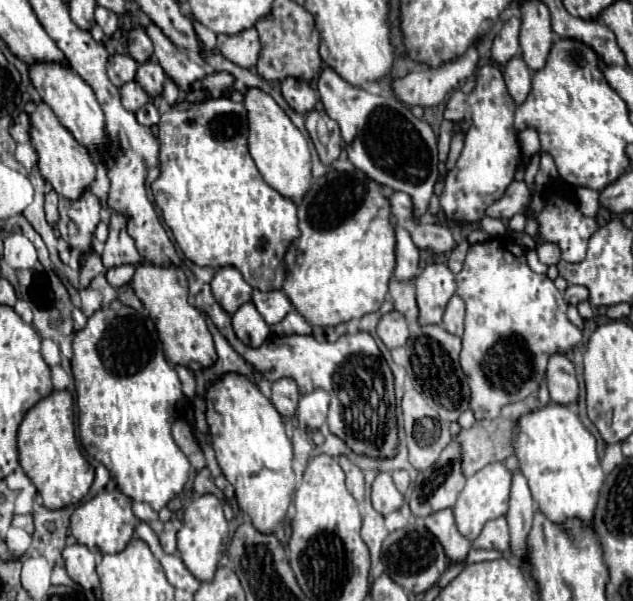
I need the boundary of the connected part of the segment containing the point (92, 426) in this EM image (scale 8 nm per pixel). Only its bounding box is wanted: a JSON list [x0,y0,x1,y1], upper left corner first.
[71,305,191,511]

